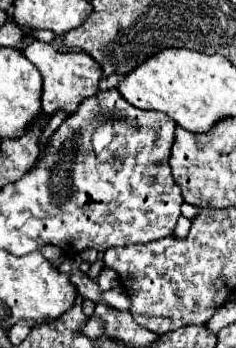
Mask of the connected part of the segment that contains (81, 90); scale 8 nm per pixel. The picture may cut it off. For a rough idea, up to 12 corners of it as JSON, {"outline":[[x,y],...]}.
{"outline":[[33,42],[23,52],[43,76],[43,112],[75,114],[99,92],[85,52]]}

